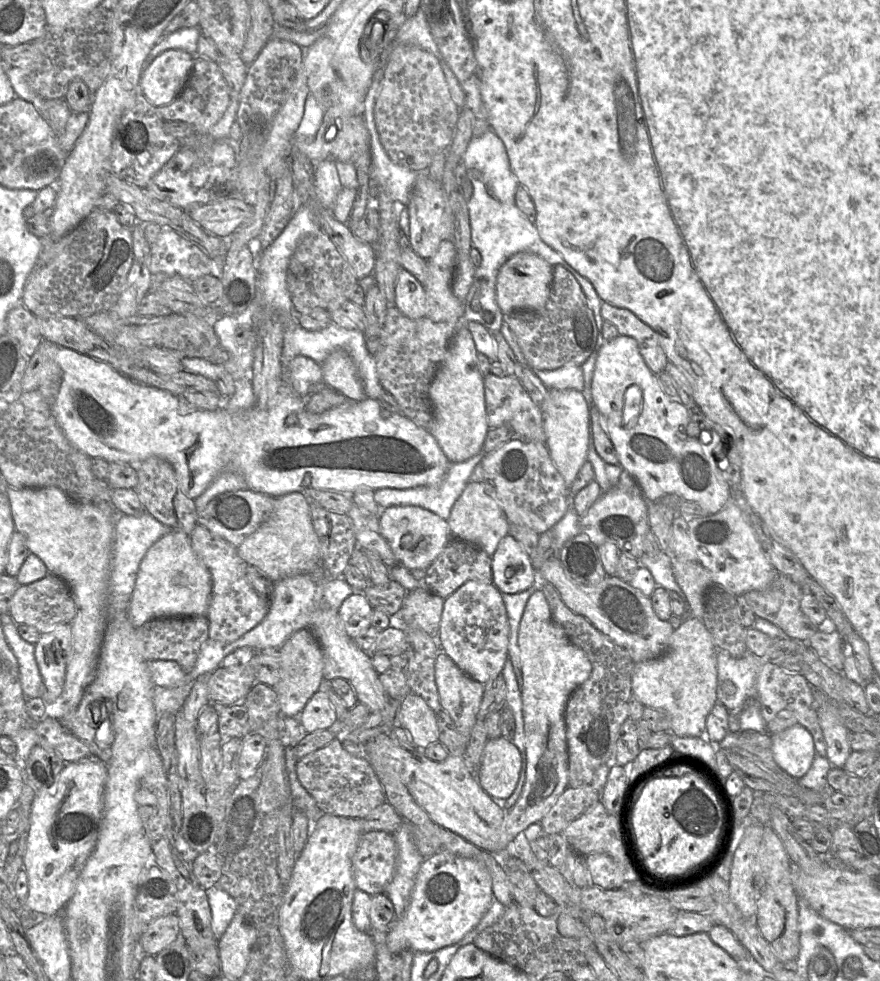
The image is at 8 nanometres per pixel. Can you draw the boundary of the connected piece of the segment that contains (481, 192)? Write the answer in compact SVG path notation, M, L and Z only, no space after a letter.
M493 130L473 137L462 156L462 160L473 185L473 196L468 201L472 246L478 249L482 256L482 262L475 270L473 283L465 299L465 323L475 321L482 324L490 332L500 331L512 349L517 361L523 366L530 367L515 336L508 325L504 323L504 314L499 308L496 299L496 280L499 269L514 254L527 251L540 256L552 266L563 266L574 275L582 287L589 307L593 311L598 331L596 341L596 345L598 345L602 339L599 326L603 326L604 323L601 315L602 300L591 282L567 263L559 252L541 239L535 224L524 217L516 206L515 192L519 182L511 170L503 141Z

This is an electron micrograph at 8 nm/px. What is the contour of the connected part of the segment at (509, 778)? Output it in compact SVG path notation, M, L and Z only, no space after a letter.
M503 737L490 739L483 752L476 778L496 800L508 799L520 778L522 759L518 748Z

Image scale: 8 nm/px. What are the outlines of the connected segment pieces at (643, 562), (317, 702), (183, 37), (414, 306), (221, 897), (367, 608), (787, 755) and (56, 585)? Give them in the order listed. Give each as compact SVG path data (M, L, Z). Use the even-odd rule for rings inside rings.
M662 551L655 556L648 556L644 553L638 561L640 566L650 571L656 586L676 592L683 600L685 611L691 612L686 595L675 580L670 556Z
M318 690L305 704L299 722L306 733L328 730L337 721L337 715L327 693Z
M198 27L179 28L175 32L162 37L152 48L143 63L143 70L161 53L167 50L182 50L197 55L197 42L201 34Z
M401 269L395 287L394 306L411 319L426 317L424 286L409 271Z
M215 885L206 890L208 903L211 910L211 928L213 935L218 940L231 923L237 912L237 904L227 892Z
M354 592L338 609L347 635L354 639L371 626L373 607L362 592Z
M796 724L771 737L776 764L794 779L801 779L809 771L816 756L810 732Z
M51 573L27 585L20 585L14 593L9 615L16 624L36 628L41 634L60 624L70 624L75 616L75 603L68 584Z

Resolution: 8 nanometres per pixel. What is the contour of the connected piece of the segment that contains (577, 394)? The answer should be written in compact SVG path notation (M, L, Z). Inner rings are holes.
M550 389L540 409L543 412L545 444L555 467L570 488L581 466L587 460L590 413L588 404L581 391Z

